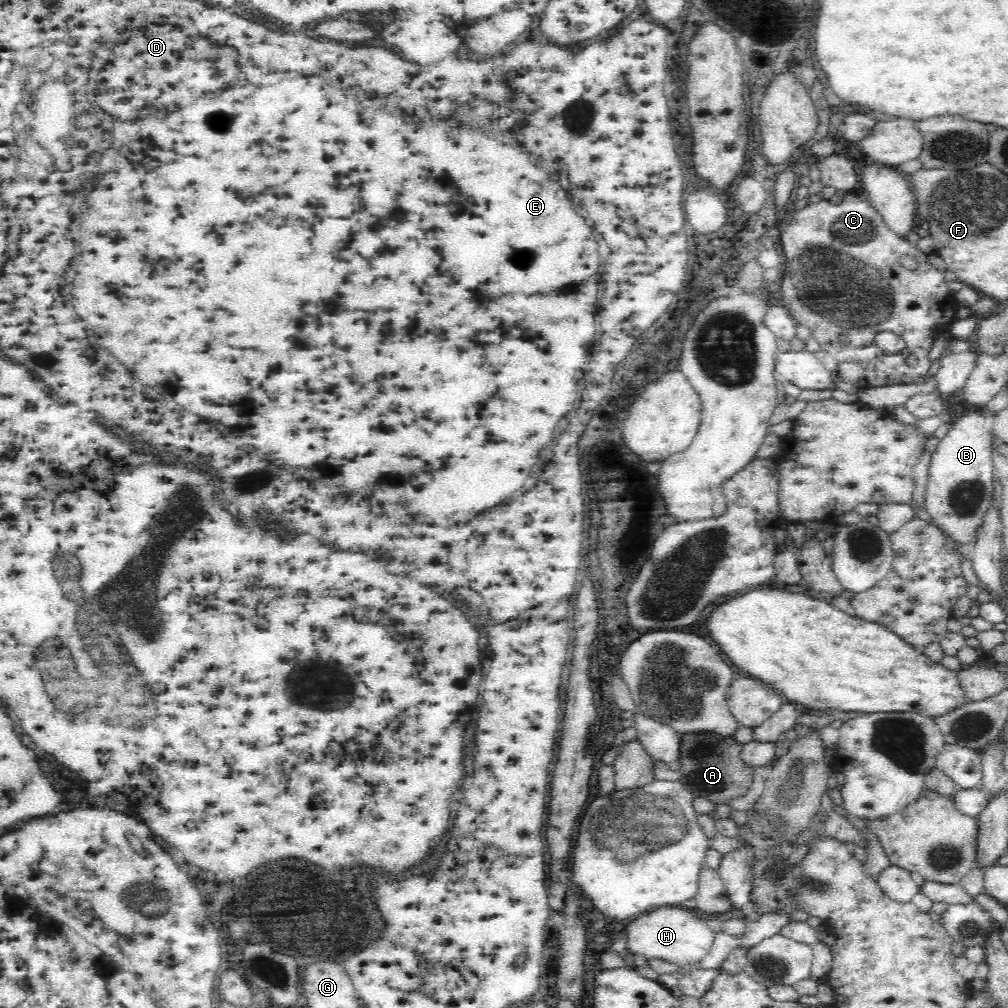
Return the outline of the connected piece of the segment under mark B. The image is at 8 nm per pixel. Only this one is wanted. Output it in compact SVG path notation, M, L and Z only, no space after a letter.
M963 414L955 417L952 424L948 434L931 453L928 480L924 488L924 506L930 520L940 528L945 528L954 540L972 545L976 528L982 522L982 517L991 506L993 498L993 446L989 440L993 418L982 417L980 414Z

